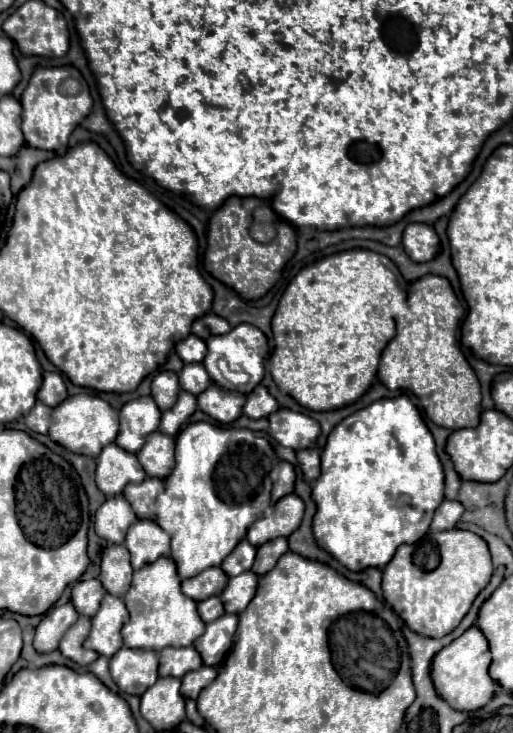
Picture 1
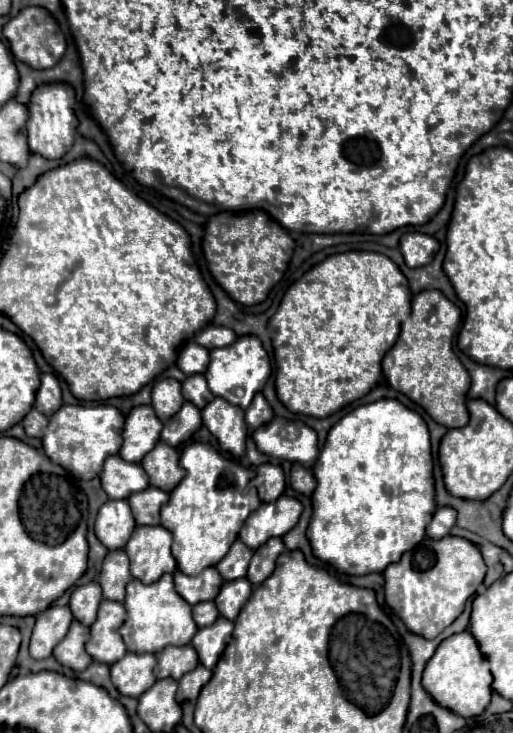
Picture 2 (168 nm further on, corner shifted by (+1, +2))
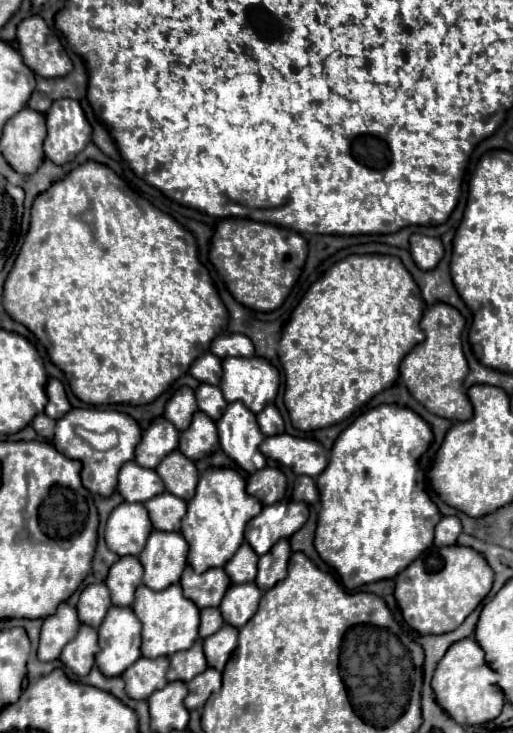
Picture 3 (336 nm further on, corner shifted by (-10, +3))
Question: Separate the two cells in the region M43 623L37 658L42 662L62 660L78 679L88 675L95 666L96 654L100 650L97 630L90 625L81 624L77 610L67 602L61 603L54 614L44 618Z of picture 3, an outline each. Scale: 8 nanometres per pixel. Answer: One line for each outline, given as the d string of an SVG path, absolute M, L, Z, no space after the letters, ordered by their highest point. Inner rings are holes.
M64 602L54 614L44 618L43 623L37 658L42 662L59 660L62 649L76 637L79 630L81 622L78 612L75 607Z
M80 624L76 637L64 646L59 660L81 679L94 668L99 650L97 630L90 625Z

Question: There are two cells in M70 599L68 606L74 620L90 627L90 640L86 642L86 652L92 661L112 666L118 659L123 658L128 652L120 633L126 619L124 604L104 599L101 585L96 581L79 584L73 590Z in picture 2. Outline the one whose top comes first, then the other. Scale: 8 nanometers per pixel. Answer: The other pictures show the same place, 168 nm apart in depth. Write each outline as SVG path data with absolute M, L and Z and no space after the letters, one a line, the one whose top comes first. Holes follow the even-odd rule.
M96 581L79 584L70 599L68 606L74 620L91 627L94 619L97 619L100 602L104 599L101 585Z
M103 599L100 602L97 619L90 627L90 640L86 642L86 652L92 661L112 666L123 658L128 650L120 633L125 623L124 604Z

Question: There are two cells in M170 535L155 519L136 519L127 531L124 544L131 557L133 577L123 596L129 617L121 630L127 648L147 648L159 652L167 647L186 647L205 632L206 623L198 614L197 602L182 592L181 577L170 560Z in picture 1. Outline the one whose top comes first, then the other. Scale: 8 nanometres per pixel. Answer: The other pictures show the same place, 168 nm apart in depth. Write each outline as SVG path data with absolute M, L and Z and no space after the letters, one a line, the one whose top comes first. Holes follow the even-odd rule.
M136 519L130 525L124 541L133 571L156 561L160 556L168 556L170 542L170 535L156 524L155 519Z
M168 556L133 571L130 586L123 596L129 617L121 630L127 648L147 648L159 652L167 647L186 647L205 632L206 623L198 614L197 602L182 592L176 564Z

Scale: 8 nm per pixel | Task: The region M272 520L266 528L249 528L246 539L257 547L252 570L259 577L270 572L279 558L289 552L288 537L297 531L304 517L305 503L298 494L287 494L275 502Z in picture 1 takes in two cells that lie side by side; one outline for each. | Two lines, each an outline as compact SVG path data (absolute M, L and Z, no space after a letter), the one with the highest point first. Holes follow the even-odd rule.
M287 494L275 502L274 510L271 509L272 520L266 528L249 528L246 539L253 546L258 547L281 537L289 537L297 531L304 517L305 503L298 494Z
M288 537L269 540L269 543L257 547L255 561L251 569L261 577L274 568L285 552L289 552Z

